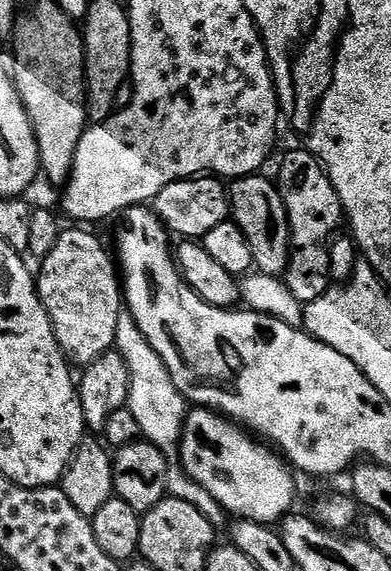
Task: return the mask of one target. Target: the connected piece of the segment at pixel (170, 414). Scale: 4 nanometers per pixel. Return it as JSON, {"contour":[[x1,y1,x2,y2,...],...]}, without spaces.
{"contour":[[122,313,119,317,115,350,123,357,123,361,127,361,129,370,127,406,131,413,135,413,135,421,139,421,141,435,148,443,155,444,163,452,176,452,181,441,181,427,185,424,187,400,179,393,175,381,171,381,171,373,167,373,167,365,163,365,159,353,151,349,139,325,128,313]]}

